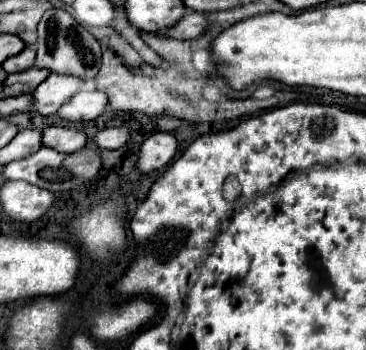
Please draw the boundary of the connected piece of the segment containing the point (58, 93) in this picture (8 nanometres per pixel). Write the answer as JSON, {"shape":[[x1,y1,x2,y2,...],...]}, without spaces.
{"shape":[[48,75,44,83,32,93,32,111,40,115,54,115,58,107,68,101,74,93,78,93,82,79,72,79,66,75]]}

